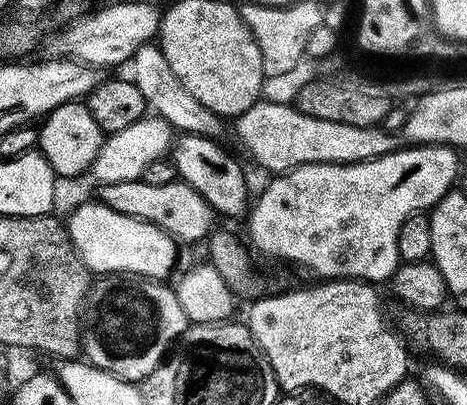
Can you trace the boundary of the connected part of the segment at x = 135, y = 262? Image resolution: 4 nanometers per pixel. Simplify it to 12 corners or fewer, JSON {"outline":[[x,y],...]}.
{"outline":[[92,199],[66,217],[93,274],[168,279],[175,237]]}

